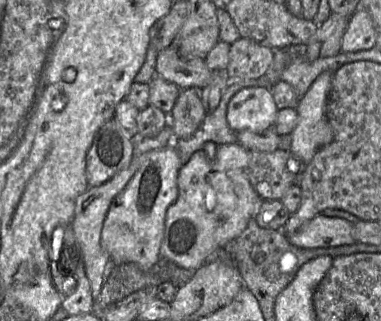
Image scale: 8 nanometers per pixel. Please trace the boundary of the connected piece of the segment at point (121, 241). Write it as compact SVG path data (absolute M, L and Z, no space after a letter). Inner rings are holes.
M171 145L139 157L136 173L111 203L102 227L101 246L114 265L134 263L140 269L148 270L162 258L160 247L164 236L165 216L168 207L178 197L177 177L181 167L180 158Z

